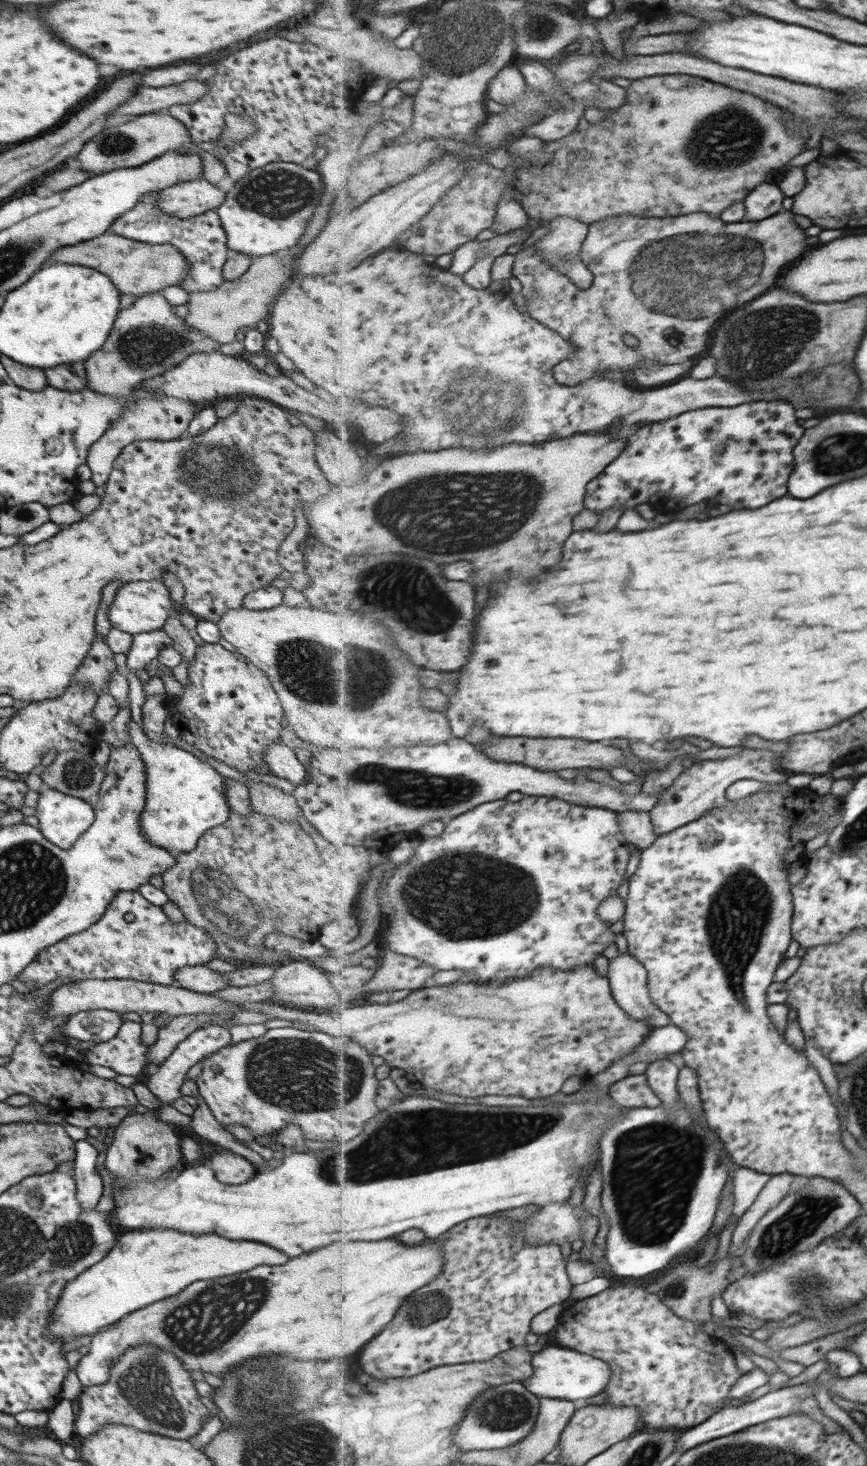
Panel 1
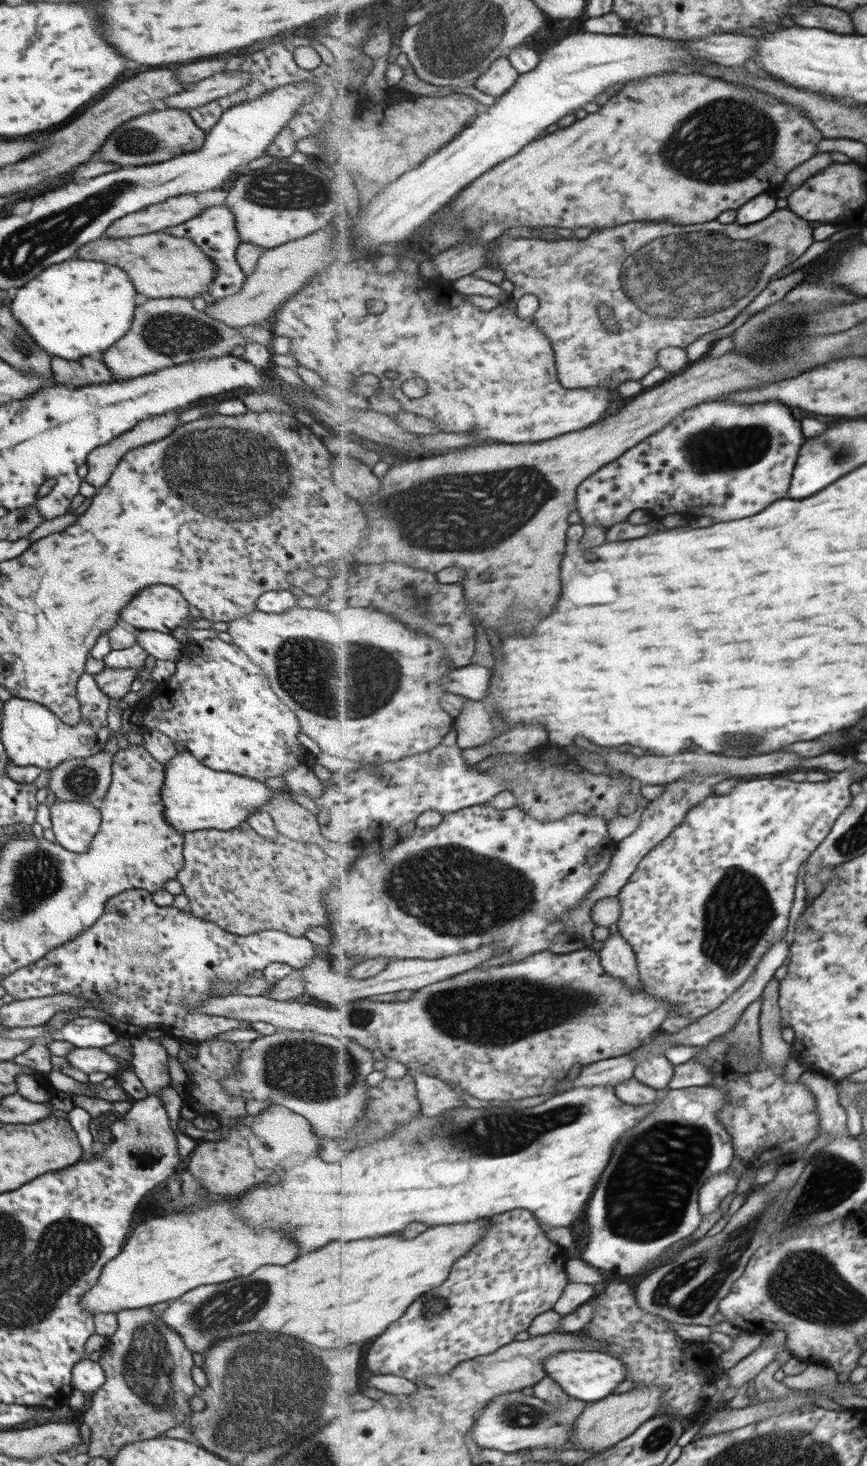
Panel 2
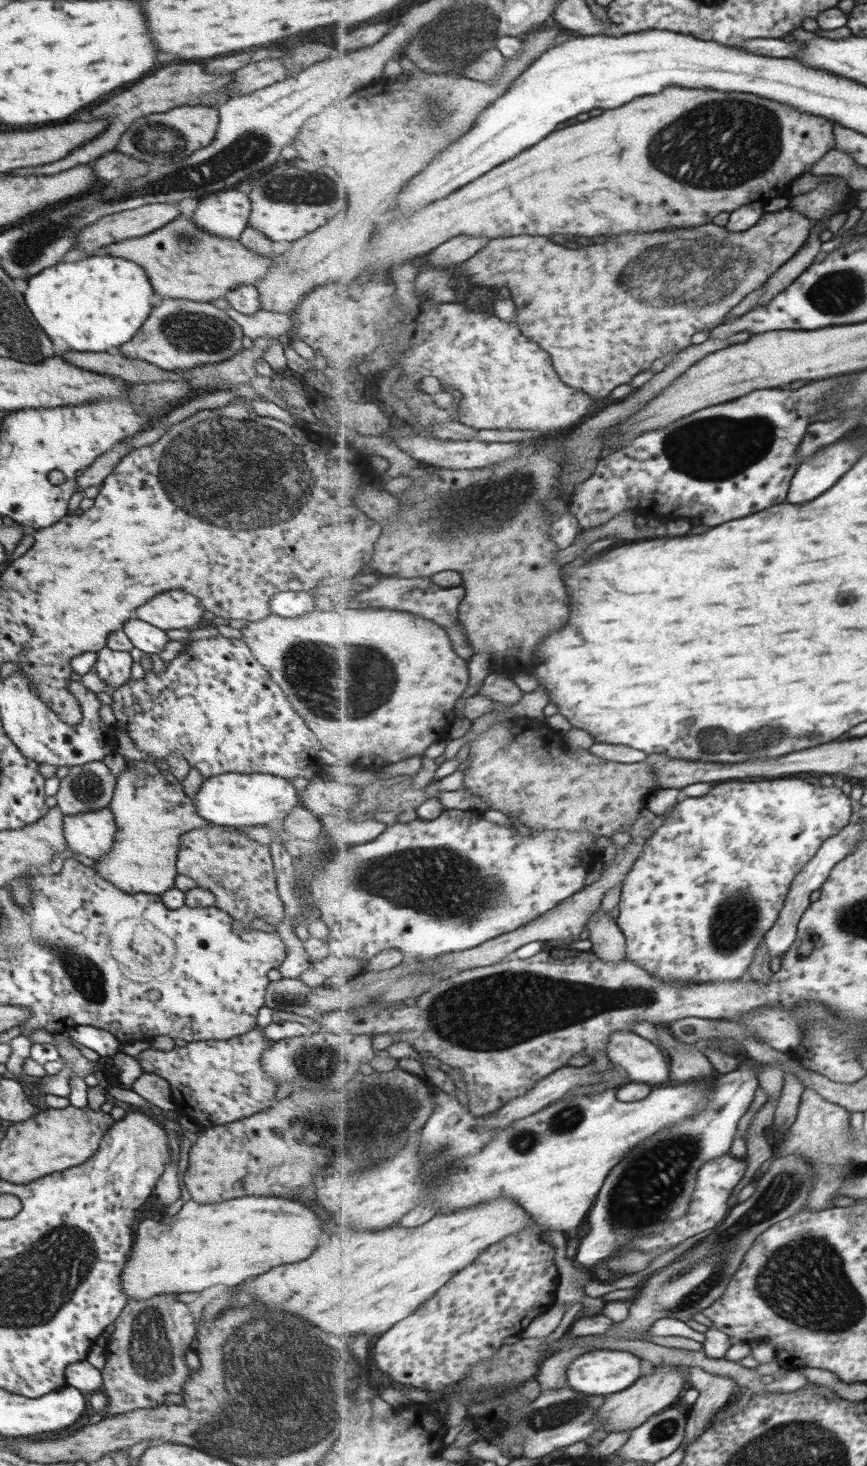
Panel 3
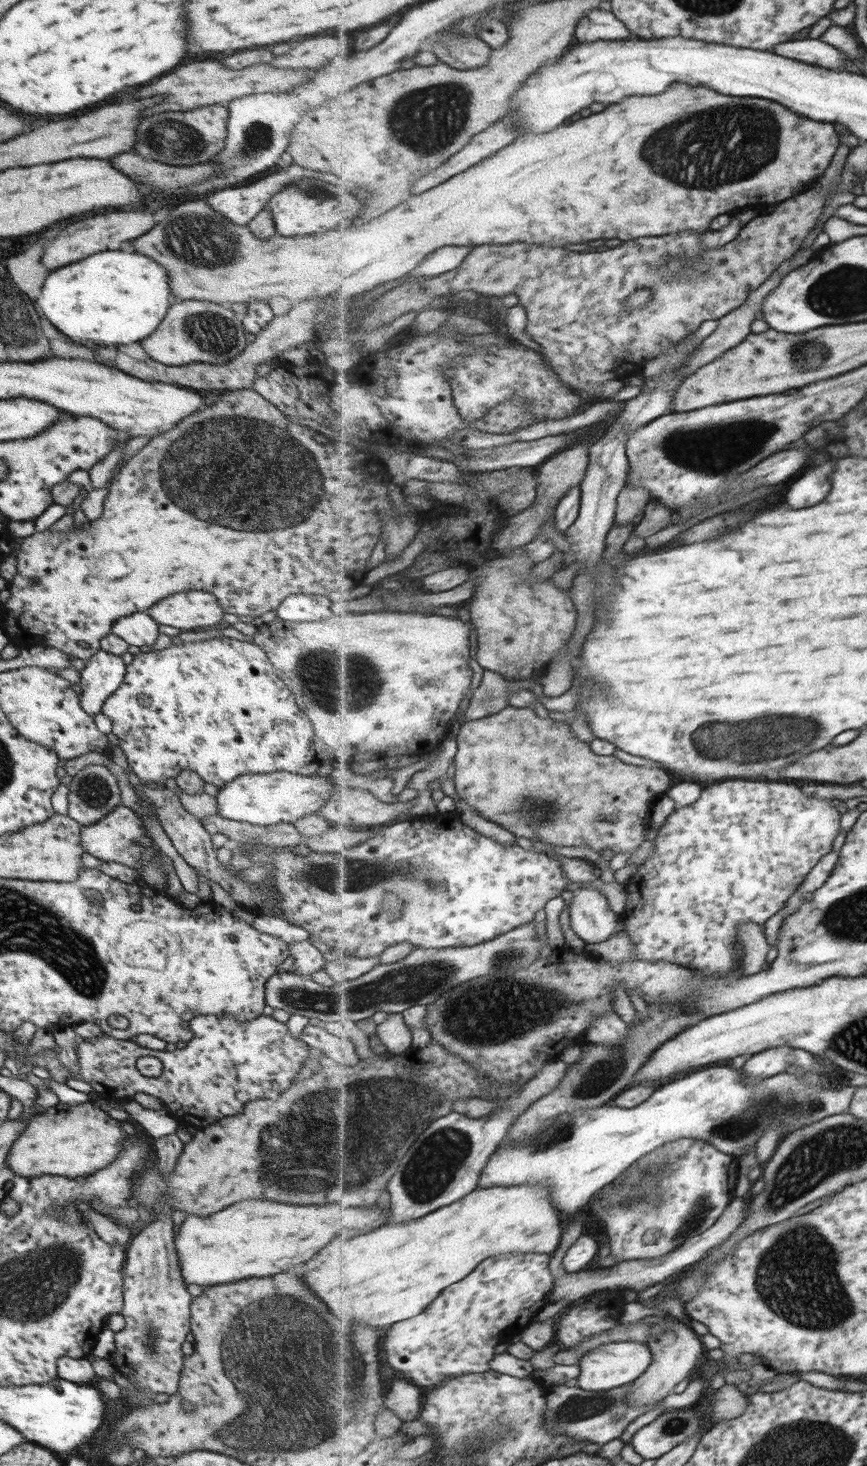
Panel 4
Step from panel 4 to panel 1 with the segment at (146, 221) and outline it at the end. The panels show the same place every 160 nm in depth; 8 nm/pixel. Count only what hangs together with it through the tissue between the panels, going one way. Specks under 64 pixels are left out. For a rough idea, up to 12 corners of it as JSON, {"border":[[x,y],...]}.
{"border":[[201,177],[162,190],[155,206],[192,218],[216,209],[226,195]]}

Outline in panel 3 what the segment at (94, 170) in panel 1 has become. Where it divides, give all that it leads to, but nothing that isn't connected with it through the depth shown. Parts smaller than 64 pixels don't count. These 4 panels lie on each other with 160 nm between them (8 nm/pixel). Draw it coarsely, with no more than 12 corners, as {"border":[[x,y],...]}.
{"border":[[184,105],[135,120],[118,152],[176,164],[216,136],[219,110]]}

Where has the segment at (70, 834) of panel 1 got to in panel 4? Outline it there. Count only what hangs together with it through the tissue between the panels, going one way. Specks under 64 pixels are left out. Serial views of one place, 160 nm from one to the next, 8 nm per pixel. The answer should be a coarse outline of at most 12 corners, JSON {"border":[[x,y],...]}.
{"border":[[123,804],[83,826],[84,852],[140,871],[154,851]]}

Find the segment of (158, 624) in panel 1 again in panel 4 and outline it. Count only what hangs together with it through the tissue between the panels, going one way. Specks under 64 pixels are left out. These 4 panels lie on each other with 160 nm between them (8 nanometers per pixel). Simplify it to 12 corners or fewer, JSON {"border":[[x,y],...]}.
{"border":[[186,591],[146,612],[185,631],[219,625],[225,610],[209,592]]}

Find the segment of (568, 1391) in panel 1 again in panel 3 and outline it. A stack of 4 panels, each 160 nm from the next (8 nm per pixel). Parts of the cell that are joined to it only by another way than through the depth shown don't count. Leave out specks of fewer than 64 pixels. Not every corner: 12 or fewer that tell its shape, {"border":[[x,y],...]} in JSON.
{"border":[[625,1350],[584,1354],[569,1369],[570,1387],[610,1396],[637,1384],[640,1356]]}

